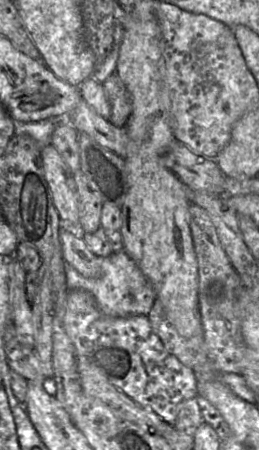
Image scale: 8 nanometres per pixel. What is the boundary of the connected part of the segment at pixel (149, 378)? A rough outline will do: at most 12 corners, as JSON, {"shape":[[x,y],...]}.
{"shape":[[69,290],[79,373],[174,426],[195,371],[147,315]]}

